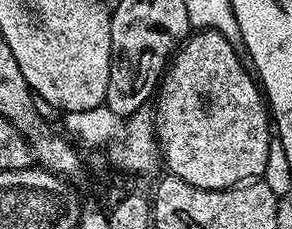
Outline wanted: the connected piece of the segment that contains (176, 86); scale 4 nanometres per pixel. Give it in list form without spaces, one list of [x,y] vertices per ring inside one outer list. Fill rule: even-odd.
[[[196,30],[171,57],[157,88],[157,138],[166,170],[194,187],[220,191],[258,180],[267,171],[273,147],[273,123],[256,76],[230,43],[216,31]]]

